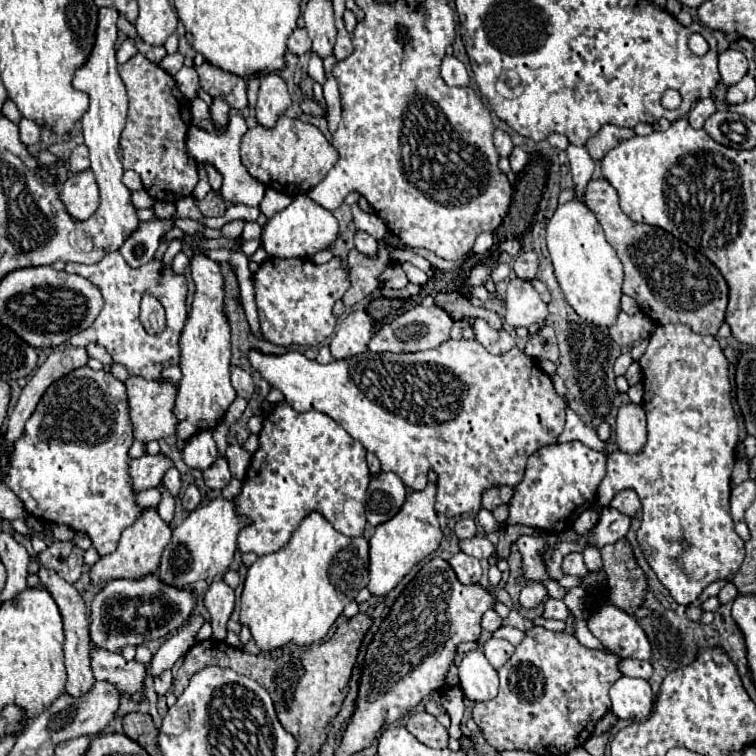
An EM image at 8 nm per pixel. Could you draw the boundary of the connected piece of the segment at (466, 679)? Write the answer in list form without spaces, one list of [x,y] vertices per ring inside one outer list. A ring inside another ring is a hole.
[[[481,649],[469,651],[459,663],[459,685],[465,697],[471,701],[489,701],[497,695],[497,671],[487,661]]]

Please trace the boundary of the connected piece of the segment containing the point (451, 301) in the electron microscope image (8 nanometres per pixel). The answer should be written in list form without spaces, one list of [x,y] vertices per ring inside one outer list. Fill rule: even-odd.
[[[437,293],[435,295],[435,305],[443,307],[453,319],[469,319],[469,317],[479,317],[485,319],[491,327],[501,329],[501,319],[497,317],[497,313],[485,309],[485,307],[475,307],[473,303],[469,303],[467,297],[463,297],[461,293]]]

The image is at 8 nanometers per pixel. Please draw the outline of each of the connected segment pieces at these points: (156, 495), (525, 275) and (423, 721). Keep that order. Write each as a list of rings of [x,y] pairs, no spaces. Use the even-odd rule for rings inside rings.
[[[159,487],[145,489],[145,491],[141,491],[139,497],[137,497],[137,503],[139,503],[141,509],[157,509],[159,501],[161,501],[161,491],[159,491]]]
[[[521,251],[517,257],[515,257],[515,263],[513,263],[513,271],[517,273],[519,279],[525,279],[525,281],[531,281],[537,273],[537,265],[539,265],[539,259],[535,255],[535,251]]]
[[[421,711],[421,713],[413,713],[407,719],[407,731],[413,733],[423,745],[433,747],[433,749],[447,749],[447,729],[429,713]]]

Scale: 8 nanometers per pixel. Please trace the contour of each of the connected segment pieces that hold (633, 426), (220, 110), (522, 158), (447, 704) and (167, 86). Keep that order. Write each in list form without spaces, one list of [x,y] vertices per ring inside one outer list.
[[[629,403],[619,409],[617,415],[617,447],[623,453],[639,453],[647,443],[647,423],[641,405]]]
[[[213,99],[211,117],[215,121],[215,129],[219,129],[221,125],[227,125],[227,121],[229,121],[229,105],[223,103],[223,99]]]
[[[515,147],[515,149],[513,149],[513,153],[511,153],[511,157],[509,157],[509,163],[511,163],[511,171],[513,171],[515,175],[517,175],[517,173],[521,173],[521,171],[525,169],[527,161],[529,161],[527,153],[525,153],[523,149]]]
[[[449,687],[443,691],[441,695],[441,705],[447,709],[449,717],[451,717],[451,727],[449,727],[449,735],[459,739],[461,737],[461,719],[463,719],[463,695],[459,691],[459,687]]]
[[[141,53],[119,65],[119,73],[129,95],[129,115],[119,147],[123,167],[139,173],[143,187],[155,201],[173,203],[191,195],[199,177],[195,159],[183,151],[183,139],[191,123],[189,101],[177,89],[175,79]]]

